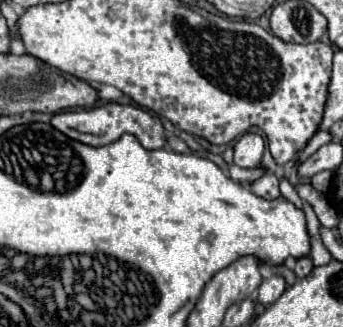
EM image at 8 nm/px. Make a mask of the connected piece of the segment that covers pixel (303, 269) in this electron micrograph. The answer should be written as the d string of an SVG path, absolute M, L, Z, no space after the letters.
M303 256L303 258L299 258L297 262L295 262L295 274L297 274L297 278L303 278L303 276L307 276L311 270L313 270L313 260L311 260L311 256Z

